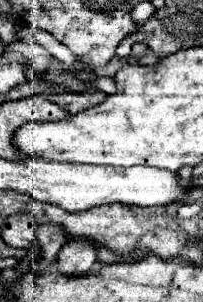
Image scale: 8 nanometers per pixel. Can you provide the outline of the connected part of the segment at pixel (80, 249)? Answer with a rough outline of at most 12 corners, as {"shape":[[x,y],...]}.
{"shape":[[86,241],[68,243],[58,253],[62,273],[86,273],[96,249]]}

